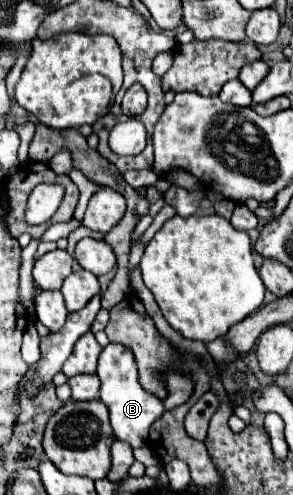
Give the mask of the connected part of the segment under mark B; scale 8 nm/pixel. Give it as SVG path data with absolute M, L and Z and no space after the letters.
M107 344L99 356L97 376L101 378L101 402L109 408L111 426L117 440L129 442L133 448L139 448L147 442L149 426L157 420L163 410L167 408L165 400L155 398L153 394L145 392L137 380L137 364L133 352L121 344Z

